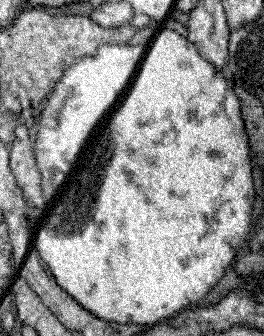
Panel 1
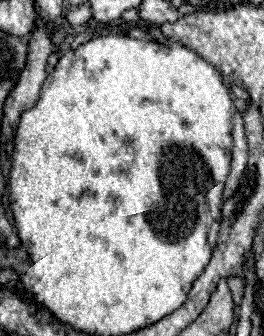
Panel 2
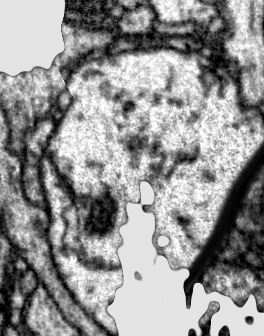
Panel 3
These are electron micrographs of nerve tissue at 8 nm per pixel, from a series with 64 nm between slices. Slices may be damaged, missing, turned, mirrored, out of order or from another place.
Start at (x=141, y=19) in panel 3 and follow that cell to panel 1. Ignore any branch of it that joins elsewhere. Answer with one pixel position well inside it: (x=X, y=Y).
(x=109, y=15)

